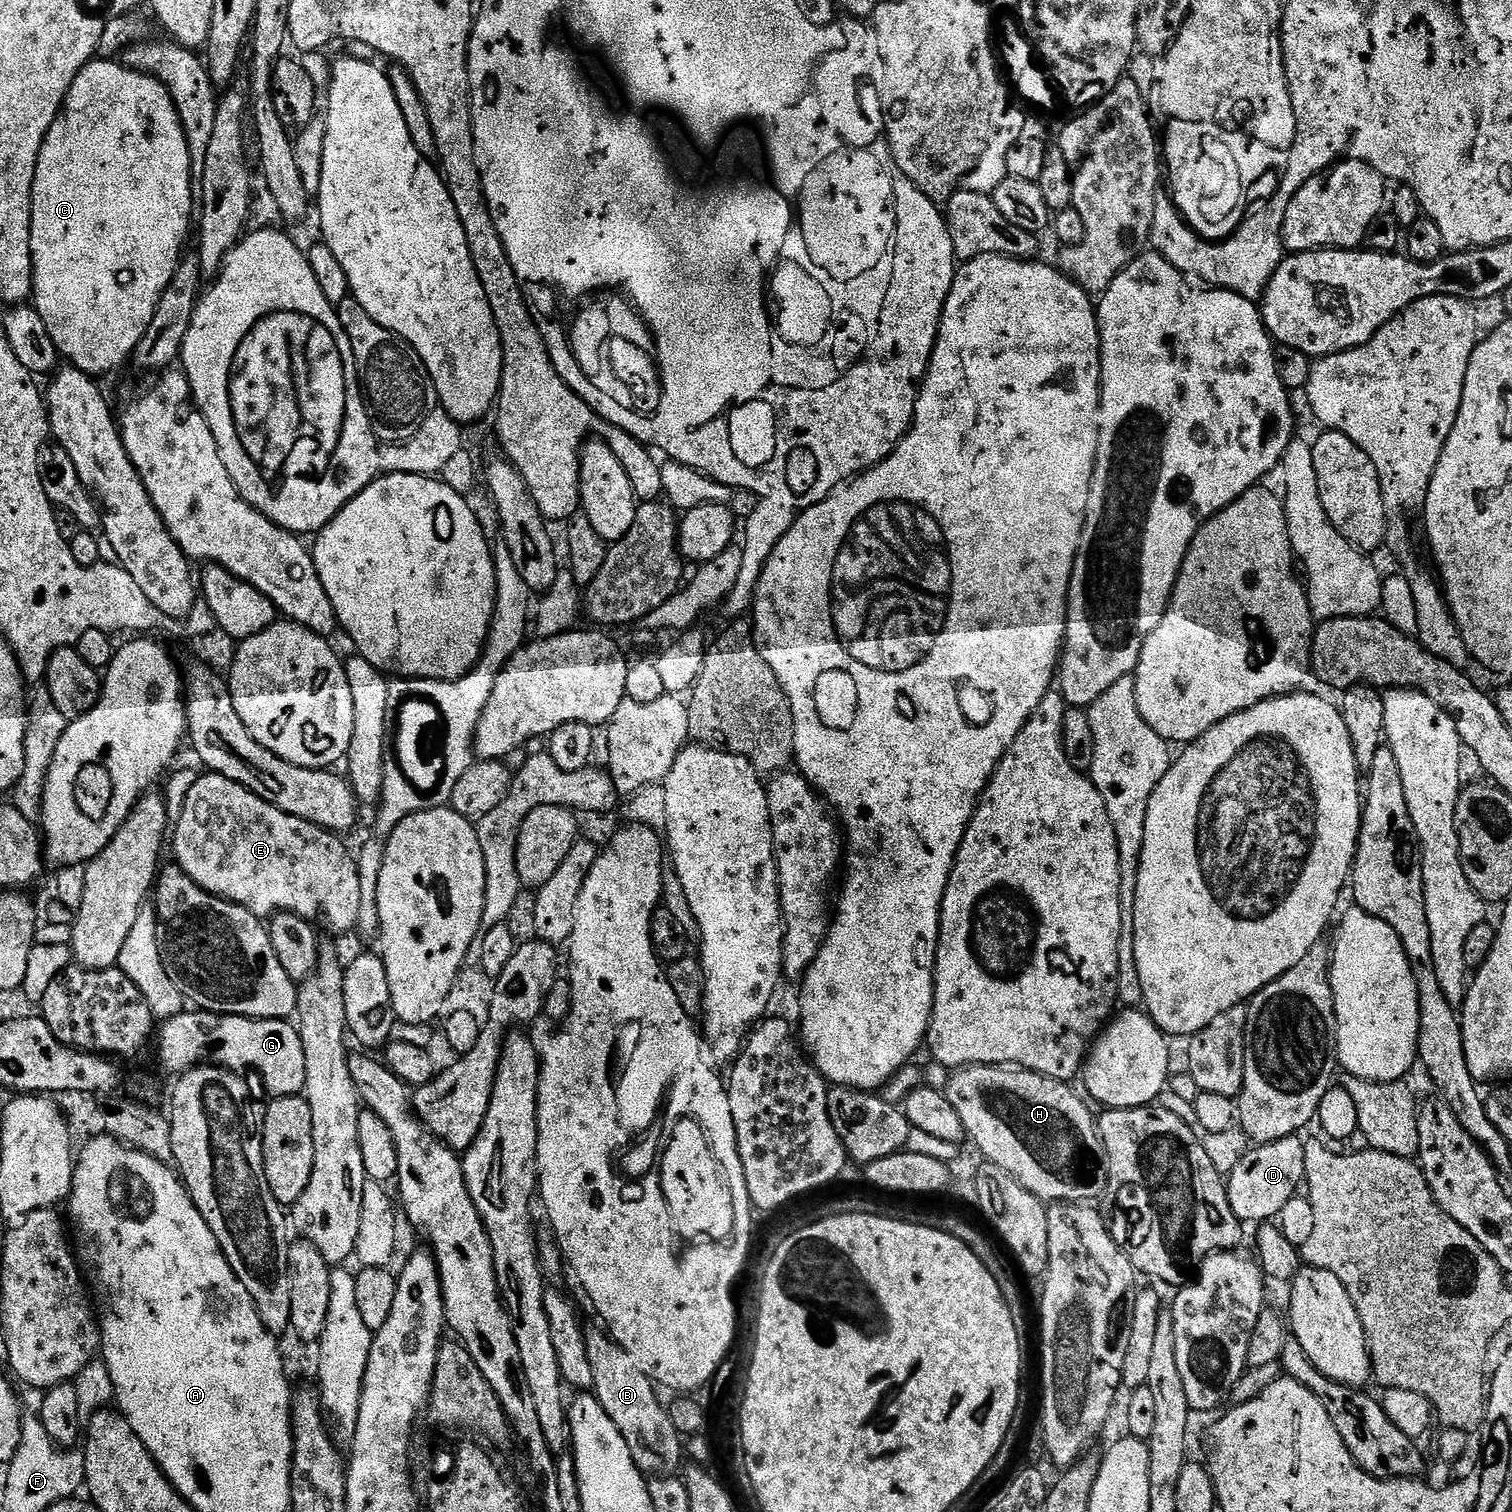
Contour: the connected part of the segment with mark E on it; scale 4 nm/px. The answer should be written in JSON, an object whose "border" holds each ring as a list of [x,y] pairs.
{"border":[[[204,774],[186,795],[181,818],[174,825],[170,848],[176,851],[175,863],[198,887],[241,904],[256,916],[271,918],[289,912],[309,922],[315,921],[315,916],[324,916],[330,931],[348,932],[360,922],[360,879],[357,861],[353,857],[351,860],[336,840],[339,839],[333,833],[278,810],[278,806],[255,796],[249,788],[224,776]]]}

